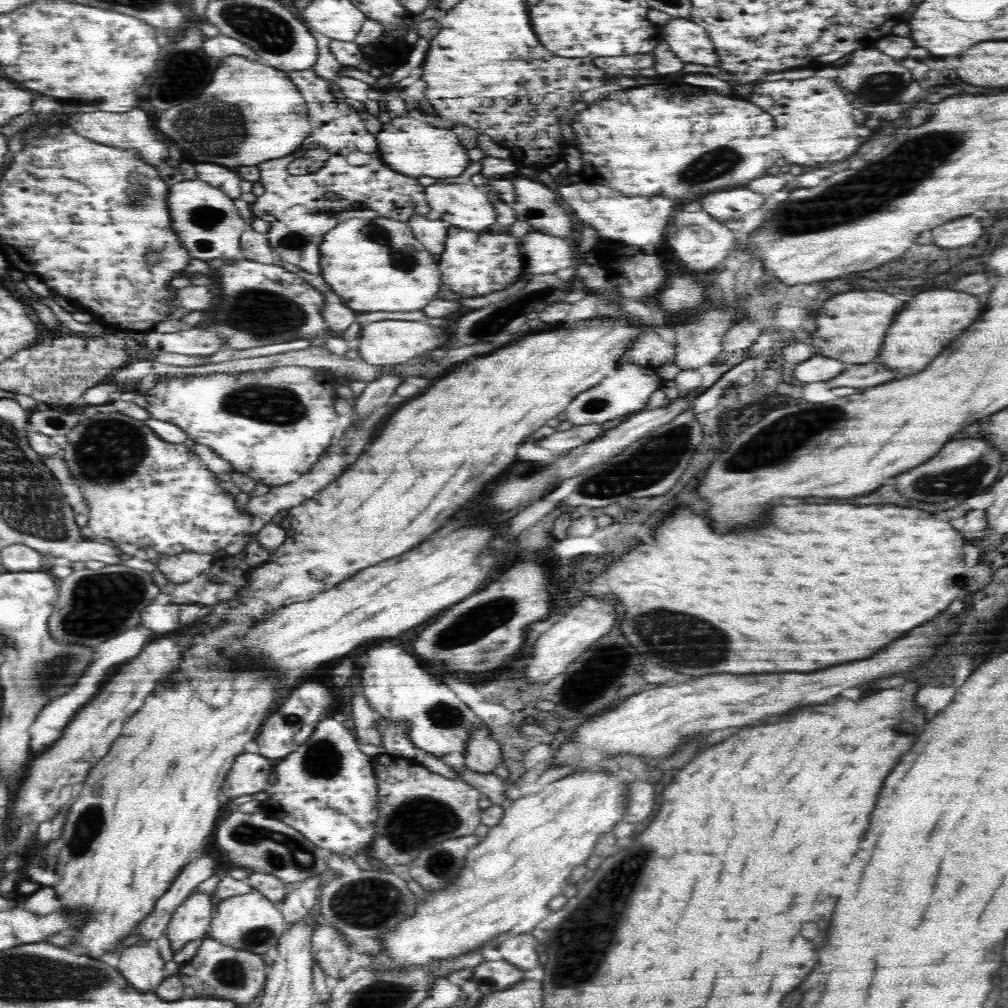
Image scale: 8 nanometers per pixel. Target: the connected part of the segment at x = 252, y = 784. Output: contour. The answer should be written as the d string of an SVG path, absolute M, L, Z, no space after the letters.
M246 752L236 756L232 770L226 776L224 791L232 800L244 794L256 794L268 788L268 778L275 766L258 753Z

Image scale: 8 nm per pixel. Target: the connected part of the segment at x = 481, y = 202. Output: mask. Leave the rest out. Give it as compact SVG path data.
M434 183L424 188L432 208L430 218L440 218L474 232L486 230L496 222L496 210L480 188L470 184Z

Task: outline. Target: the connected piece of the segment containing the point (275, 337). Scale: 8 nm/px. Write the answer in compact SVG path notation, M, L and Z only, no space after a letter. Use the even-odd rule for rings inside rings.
M238 259L231 261L213 272L214 276L220 276L218 282L218 298L214 308L206 316L212 320L220 322L208 322L208 330L216 332L223 338L225 348L234 350L246 350L246 348L256 348L256 346L266 346L266 344L288 342L298 338L312 339L321 336L327 324L321 315L321 308L325 303L325 295L318 291L312 284L302 279L296 273L288 272L283 267L272 264L260 264L248 259Z

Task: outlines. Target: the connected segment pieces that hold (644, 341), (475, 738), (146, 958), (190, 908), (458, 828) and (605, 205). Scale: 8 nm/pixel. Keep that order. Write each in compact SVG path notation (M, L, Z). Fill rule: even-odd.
M640 332L642 336L638 336L640 340L634 340L636 344L632 344L630 348L626 348L625 361L630 364L638 364L640 366L660 367L663 364L675 362L676 346L664 340L662 336L656 336L654 332Z
M485 723L469 732L465 751L466 767L476 773L492 773L503 762L500 745Z
M140 944L122 951L117 969L134 988L148 992L166 978L164 964L166 961L154 944Z
M194 892L176 909L165 932L173 952L178 952L190 940L207 938L215 905L212 895Z
M382 754L374 757L379 805L373 826L376 838L369 844L368 858L390 866L409 864L420 851L461 836L474 835L480 826L478 802L483 794L460 779L446 778L403 757Z
M570 183L560 187L559 194L564 196L563 200L570 204L570 208L576 212L580 221L594 226L602 238L610 238L610 240L626 240L632 246L646 246L650 242L660 242L664 236L664 230L668 226L668 218L674 212L676 202L664 196L652 196L652 198L636 198L636 196L626 196L624 193L616 192L616 190L608 190L604 188L606 185L588 183Z

